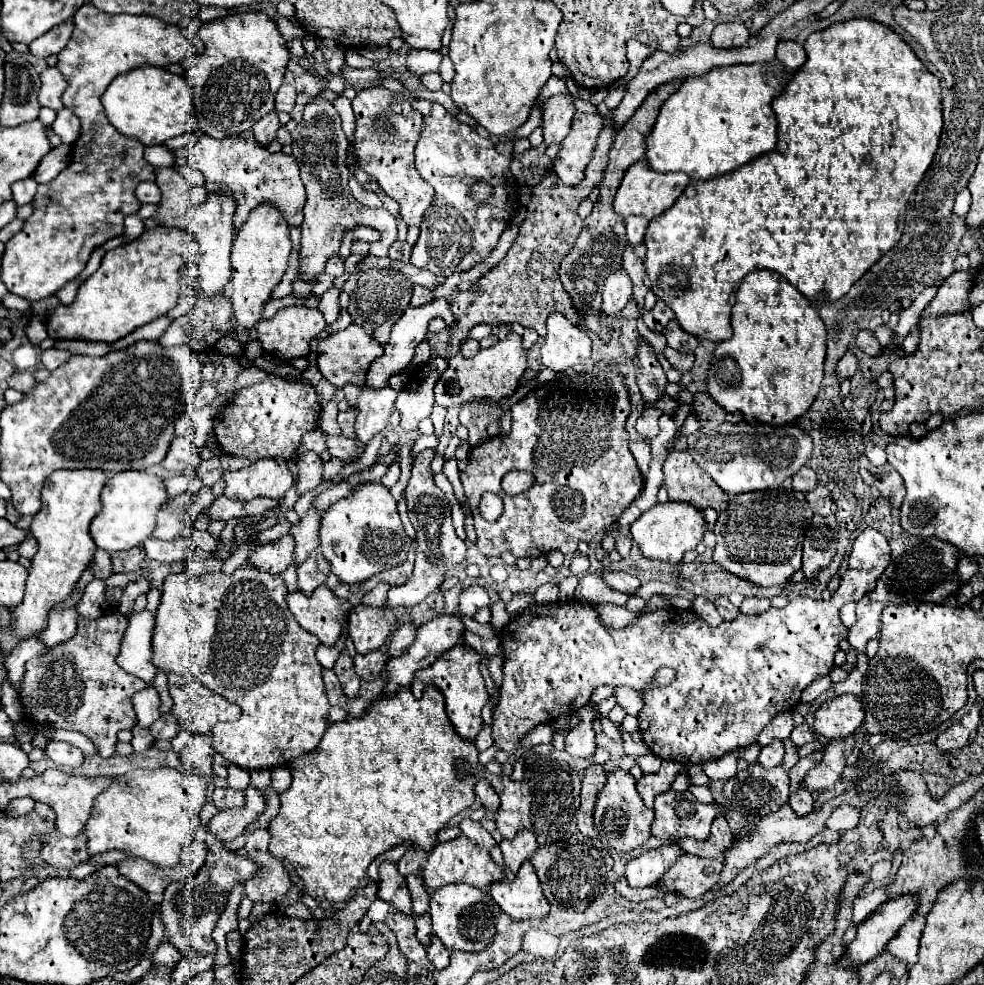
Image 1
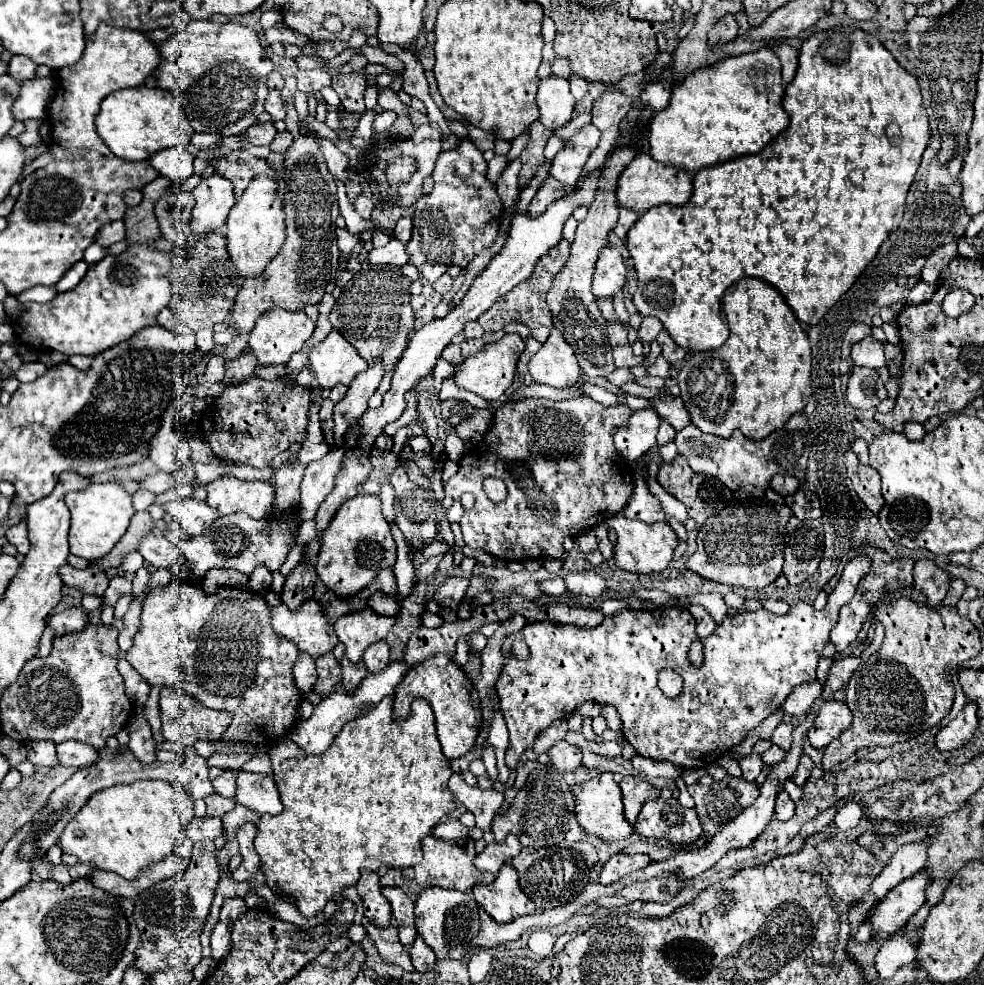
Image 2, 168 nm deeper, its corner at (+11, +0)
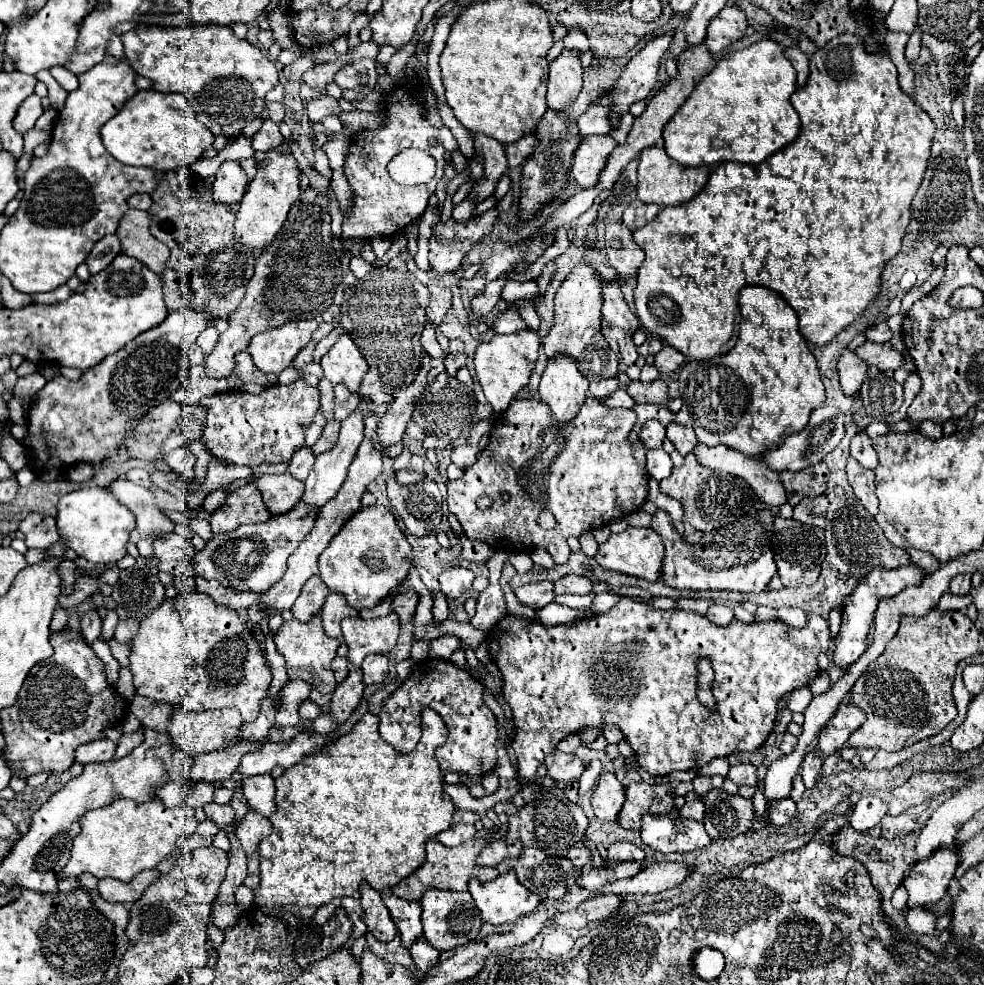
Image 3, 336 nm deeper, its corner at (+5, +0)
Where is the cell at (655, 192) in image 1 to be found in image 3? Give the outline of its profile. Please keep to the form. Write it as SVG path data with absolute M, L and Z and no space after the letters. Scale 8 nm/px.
M658 145L648 147L640 153L640 165L638 165L638 185L636 185L636 197L642 203L658 203L660 207L670 205L682 205L688 199L694 199L706 185L710 175L708 167L684 167L670 159L666 151Z

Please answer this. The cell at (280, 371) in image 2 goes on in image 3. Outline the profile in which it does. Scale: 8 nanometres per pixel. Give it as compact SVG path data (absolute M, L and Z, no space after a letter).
M310 341L310 345L306 345L306 349L302 349L302 353L292 361L292 367L294 367L294 369L304 369L304 367L312 361L312 351L314 351L314 347L316 347L316 343Z

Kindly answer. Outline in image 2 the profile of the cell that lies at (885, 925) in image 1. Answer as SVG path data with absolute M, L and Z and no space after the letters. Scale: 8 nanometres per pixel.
M918 871L916 875L890 889L888 897L878 903L876 913L872 915L874 929L878 933L894 933L894 929L902 929L906 921L926 903L928 883L928 873Z

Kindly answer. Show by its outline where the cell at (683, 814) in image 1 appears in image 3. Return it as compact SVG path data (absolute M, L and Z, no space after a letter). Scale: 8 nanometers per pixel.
M672 809L666 815L642 817L640 837L642 843L662 853L686 853L702 849L712 841L704 823L682 817L678 809Z

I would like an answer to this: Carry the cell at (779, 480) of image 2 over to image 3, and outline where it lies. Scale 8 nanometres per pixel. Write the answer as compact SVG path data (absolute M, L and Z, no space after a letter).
M700 443L694 453L698 461L710 469L742 477L766 505L778 507L786 503L786 489L782 489L780 475L766 469L766 465L760 459L746 457L744 453L726 445L706 447Z

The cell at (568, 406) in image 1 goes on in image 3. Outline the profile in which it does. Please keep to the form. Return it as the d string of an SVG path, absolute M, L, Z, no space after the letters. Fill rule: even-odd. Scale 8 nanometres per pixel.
M588 397L588 399L584 401L584 405L582 405L578 417L574 417L574 421L572 421L570 425L554 425L554 419L550 417L550 407L548 407L544 401L538 401L538 399L514 399L514 401L510 403L510 407L496 419L496 423L494 423L494 427L492 427L492 433L490 433L490 443L480 451L478 461L476 461L474 465L470 465L470 469L466 469L460 479L448 481L448 485L446 485L446 487L448 487L448 499L446 499L448 511L458 517L460 525L462 525L462 529L464 529L464 533L466 533L466 537L472 539L472 541L486 541L490 547L494 547L496 551L504 551L504 553L522 553L522 551L532 551L534 547L544 547L544 549L552 555L552 559L562 565L562 563L568 561L572 553L568 543L566 543L568 537L580 537L584 531L604 527L604 525L608 525L608 523L614 521L614 519L626 517L628 513L636 511L636 509L644 503L644 499L646 499L646 495L648 495L648 473L646 473L644 467L640 467L640 465L636 463L636 459L632 457L630 445L628 445L628 433L632 431L634 423L636 423L636 415L634 415L632 409L610 409L610 407L602 405L600 401L596 401L594 397ZM498 491L508 491L508 493L510 493L510 501L508 501L508 503L498 503ZM484 495L490 497L494 503L492 503L492 507L488 507L488 509L478 509L478 507L476 507L476 499L478 499L478 497L484 497ZM544 509L552 511L552 515L556 517L556 529L552 529L552 531L546 531L546 529L542 529L542 527L538 525L538 517L540 517L540 513L542 513Z

